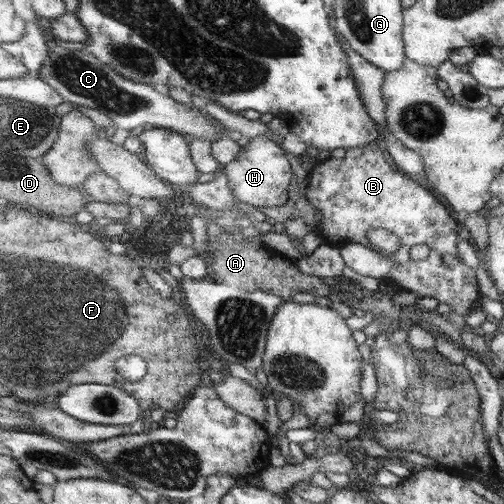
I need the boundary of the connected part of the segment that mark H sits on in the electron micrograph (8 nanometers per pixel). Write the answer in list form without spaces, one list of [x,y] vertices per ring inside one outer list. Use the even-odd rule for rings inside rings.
[[[267,136],[251,139],[243,146],[239,156],[222,166],[222,169],[229,175],[230,187],[236,200],[243,204],[260,209],[264,206],[283,206],[289,200],[293,168],[287,160],[287,151]]]

